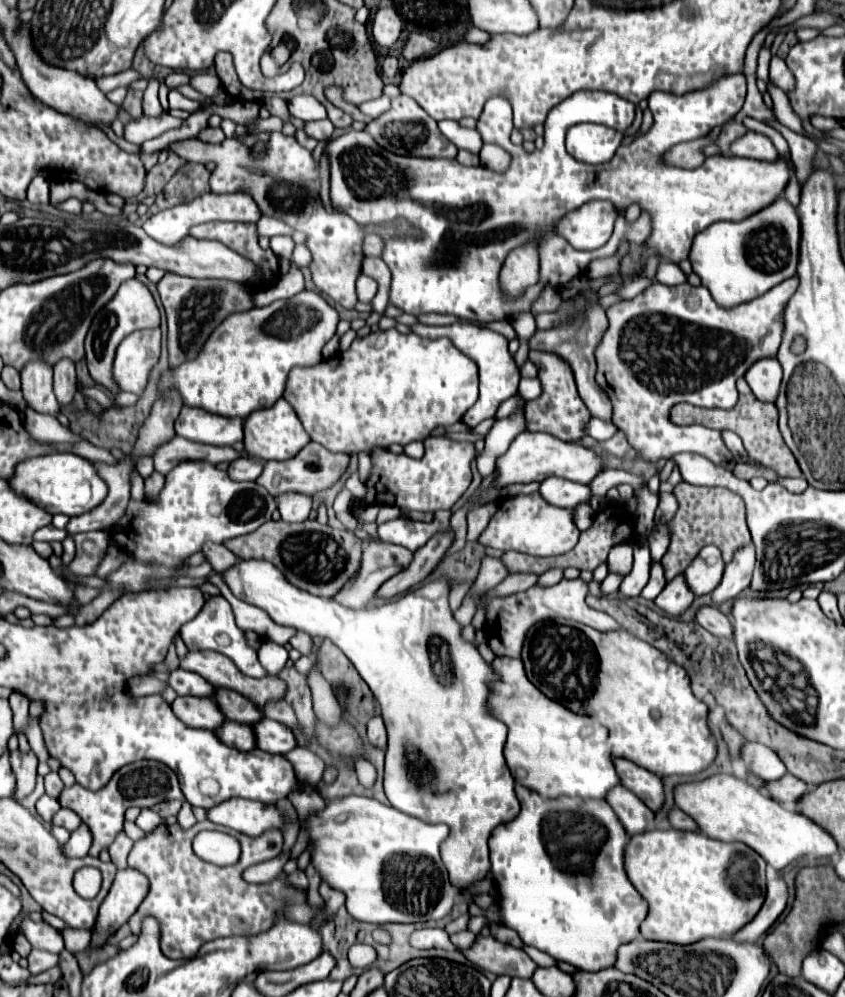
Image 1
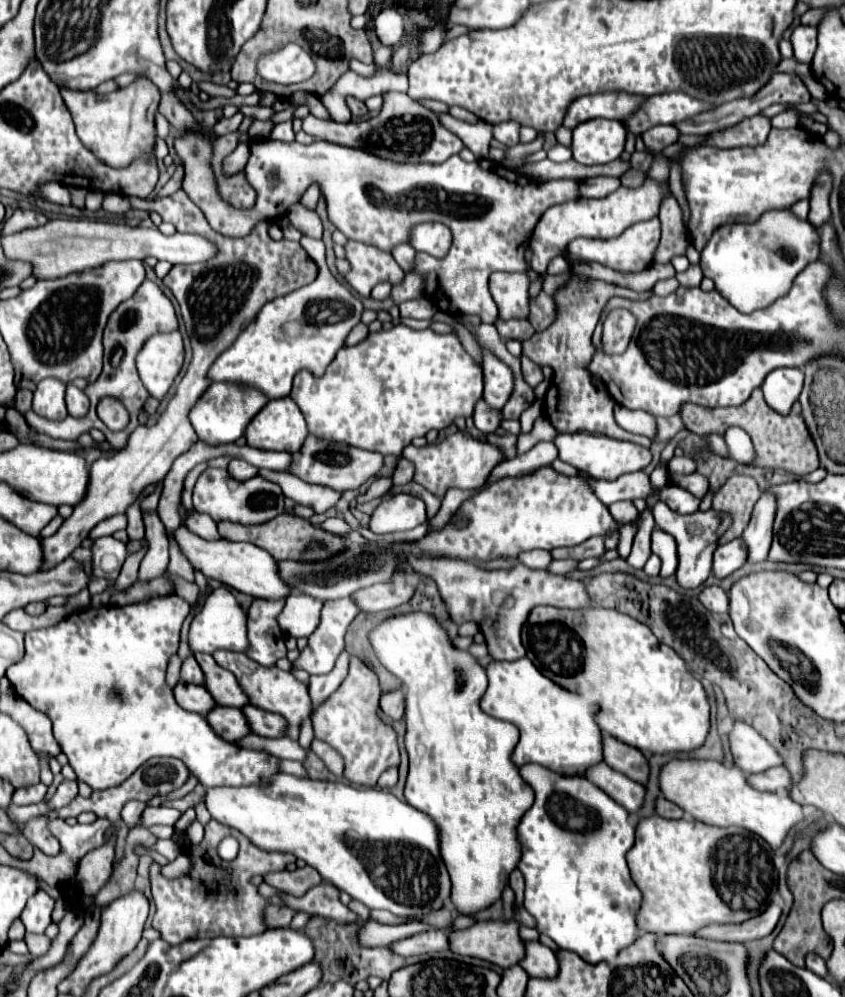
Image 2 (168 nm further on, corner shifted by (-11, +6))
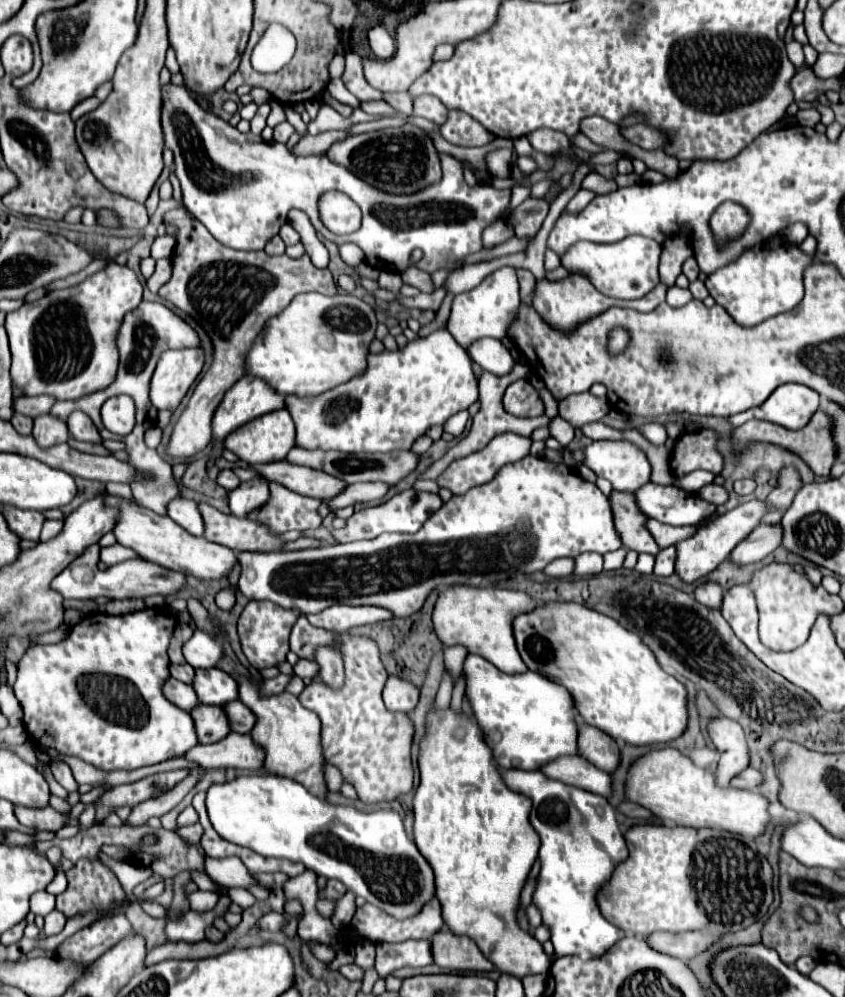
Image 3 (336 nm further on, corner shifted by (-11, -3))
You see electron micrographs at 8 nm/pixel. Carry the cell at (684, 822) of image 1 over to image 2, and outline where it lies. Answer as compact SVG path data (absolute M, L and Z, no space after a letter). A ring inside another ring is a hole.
M662 796L656 798L656 812L658 812L658 816L664 816L664 818L682 818L684 816L682 808L678 808L676 804L668 802Z

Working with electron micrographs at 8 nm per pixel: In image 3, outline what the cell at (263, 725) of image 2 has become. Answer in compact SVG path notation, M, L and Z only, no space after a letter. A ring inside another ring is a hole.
M236 699L232 701L232 705L224 705L224 711L228 713L228 719L232 721L232 729L236 733L250 733L254 729L256 717L248 707L244 707L242 701Z

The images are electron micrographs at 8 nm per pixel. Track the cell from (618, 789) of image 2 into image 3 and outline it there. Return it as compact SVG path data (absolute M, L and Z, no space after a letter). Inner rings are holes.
M566 757L564 761L552 761L552 765L548 765L548 769L542 769L542 773L550 779L558 779L566 785L574 785L606 799L612 795L612 777L596 769L584 757Z

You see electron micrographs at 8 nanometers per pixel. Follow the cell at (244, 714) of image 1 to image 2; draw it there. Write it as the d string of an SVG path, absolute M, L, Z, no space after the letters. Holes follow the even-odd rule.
M194 654L204 672L204 686L220 706L242 708L248 704L248 696L240 690L238 680L226 668L220 668L210 654Z

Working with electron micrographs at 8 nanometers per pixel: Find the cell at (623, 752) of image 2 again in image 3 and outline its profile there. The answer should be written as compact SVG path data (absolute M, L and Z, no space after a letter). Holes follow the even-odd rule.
M584 725L580 729L578 737L580 745L580 755L588 759L592 765L606 773L614 773L620 767L622 755L618 751L618 745L612 737L602 733L600 729L592 729L590 725Z

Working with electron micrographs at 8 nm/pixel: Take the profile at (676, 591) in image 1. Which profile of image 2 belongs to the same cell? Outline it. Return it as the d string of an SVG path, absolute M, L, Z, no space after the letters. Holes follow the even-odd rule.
M656 502L652 508L654 514L654 522L660 530L672 534L676 538L678 544L678 570L676 570L676 578L678 584L686 590L690 588L698 588L710 574L712 574L712 554L716 550L716 540L720 540L720 536L728 530L728 516L724 516L724 512L694 512L688 516L680 516L676 512L672 512L664 502Z

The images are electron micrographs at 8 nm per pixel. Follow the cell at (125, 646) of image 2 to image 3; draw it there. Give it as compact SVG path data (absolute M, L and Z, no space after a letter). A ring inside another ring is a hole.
M144 609L116 617L90 613L72 627L64 641L54 645L30 645L18 661L18 675L14 681L14 693L24 711L26 731L36 743L54 747L64 755L80 757L102 771L132 771L166 759L184 757L184 753L200 741L190 713L172 705L162 693L170 677L168 645L174 627L176 617L162 609Z

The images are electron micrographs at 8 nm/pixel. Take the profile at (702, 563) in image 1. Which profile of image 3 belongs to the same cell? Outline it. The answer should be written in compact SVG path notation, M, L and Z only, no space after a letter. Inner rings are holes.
M758 525L746 539L742 539L734 551L730 553L730 561L734 565L750 565L762 561L768 553L780 547L782 527Z

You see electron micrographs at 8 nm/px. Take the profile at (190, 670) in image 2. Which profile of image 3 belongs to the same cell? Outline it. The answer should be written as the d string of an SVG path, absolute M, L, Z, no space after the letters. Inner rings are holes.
M182 663L182 665L170 665L170 675L182 683L188 683L192 685L194 681L194 667L188 665L188 663Z

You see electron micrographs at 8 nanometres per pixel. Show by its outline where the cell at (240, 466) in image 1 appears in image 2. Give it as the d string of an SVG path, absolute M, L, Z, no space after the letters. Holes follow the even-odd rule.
M230 460L228 474L236 480L248 480L248 478L254 478L258 474L258 468L254 468L252 464L248 464L244 460Z

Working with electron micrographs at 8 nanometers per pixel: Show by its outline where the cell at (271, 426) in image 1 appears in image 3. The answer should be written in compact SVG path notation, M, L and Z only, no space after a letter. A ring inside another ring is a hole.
M278 409L278 411L272 411L272 413L258 417L258 419L250 421L248 425L242 425L234 433L230 433L228 439L224 441L224 447L230 449L232 453L236 453L248 465L282 461L282 459L286 459L288 451L294 445L296 445L296 429L294 429L294 421L292 421L288 409Z

